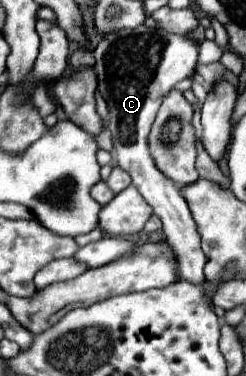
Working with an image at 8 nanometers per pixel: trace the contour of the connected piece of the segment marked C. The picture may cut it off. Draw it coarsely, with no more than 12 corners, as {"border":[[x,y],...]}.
{"border":[[138,26],[94,50],[116,162],[164,224],[180,276],[206,282],[194,220],[148,132],[194,74],[192,36]]}

